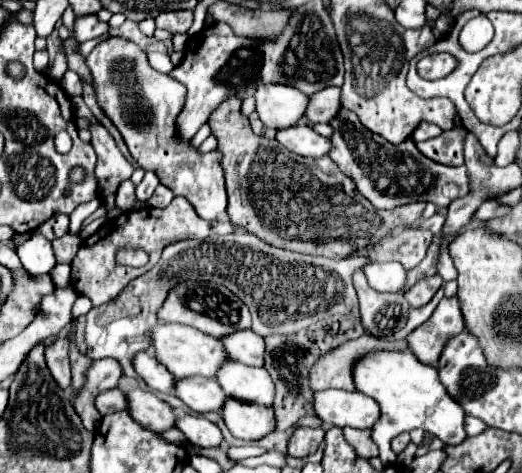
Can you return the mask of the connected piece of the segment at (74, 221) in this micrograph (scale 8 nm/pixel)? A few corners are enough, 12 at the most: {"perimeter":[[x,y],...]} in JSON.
{"perimeter":[[79,204],[69,214],[71,232],[79,234],[83,220],[91,216],[91,204]]}

